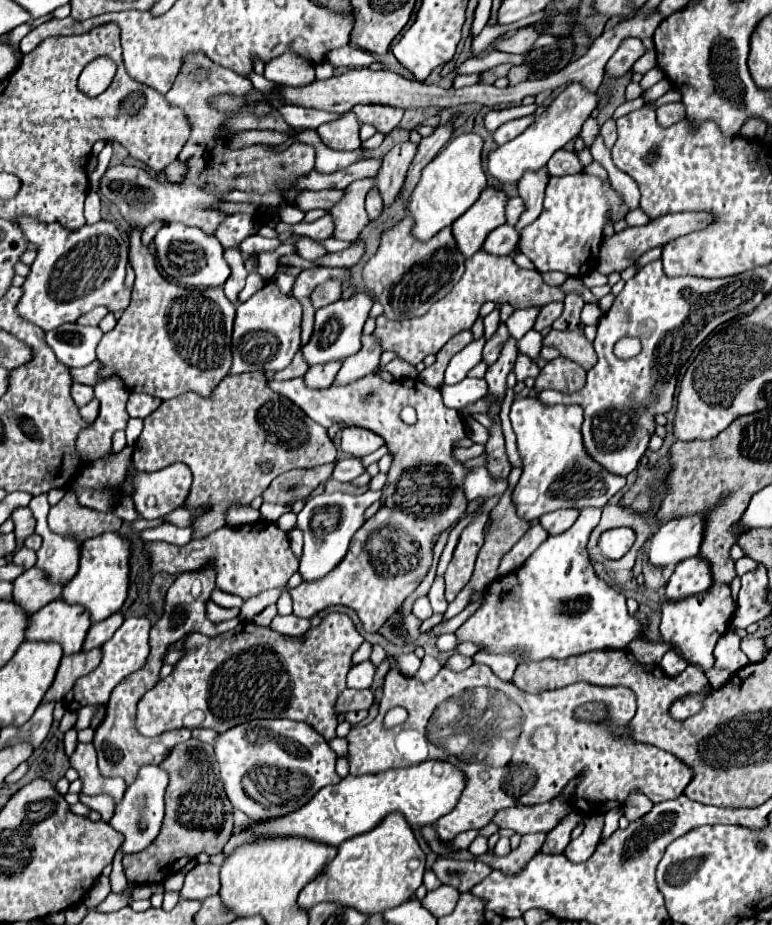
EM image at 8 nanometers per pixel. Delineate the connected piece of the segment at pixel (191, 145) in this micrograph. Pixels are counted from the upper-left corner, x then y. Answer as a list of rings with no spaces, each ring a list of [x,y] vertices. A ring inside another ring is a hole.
[[[193,53],[185,57],[185,67],[177,77],[177,83],[165,95],[169,105],[183,109],[189,121],[189,139],[183,145],[179,159],[187,165],[185,177],[179,183],[171,183],[165,171],[151,175],[147,169],[129,167],[129,165],[115,165],[109,167],[100,180],[99,190],[106,193],[109,201],[113,201],[121,213],[121,217],[131,225],[145,229],[153,221],[161,223],[183,223],[193,225],[205,231],[207,235],[215,235],[221,221],[229,215],[221,211],[221,205],[227,201],[223,199],[231,191],[249,191],[249,193],[287,193],[287,189],[313,171],[315,165],[315,149],[303,143],[291,143],[285,151],[275,151],[275,145],[249,145],[241,149],[231,149],[231,139],[237,135],[225,129],[225,121],[233,113],[253,113],[255,117],[267,117],[273,113],[273,105],[267,99],[245,103],[237,111],[219,111],[215,109],[215,99],[221,95],[247,99],[255,91],[253,83],[247,77],[241,77],[229,69],[215,67],[205,55]]]

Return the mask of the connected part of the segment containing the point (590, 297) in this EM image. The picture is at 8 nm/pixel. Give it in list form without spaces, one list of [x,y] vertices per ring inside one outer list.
[[[568,277],[560,288],[565,294],[577,292],[583,297],[586,303],[597,303],[595,296],[591,293],[590,289],[584,285],[583,280],[579,277]]]

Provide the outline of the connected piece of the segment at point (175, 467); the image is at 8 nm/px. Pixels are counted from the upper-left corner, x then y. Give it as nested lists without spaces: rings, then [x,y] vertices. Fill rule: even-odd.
[[[177,461],[155,473],[133,471],[129,479],[137,511],[145,519],[159,519],[185,501],[191,487],[191,469]]]

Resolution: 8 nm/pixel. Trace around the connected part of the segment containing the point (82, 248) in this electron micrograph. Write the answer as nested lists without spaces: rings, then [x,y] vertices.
[[[17,219],[17,223],[37,247],[37,257],[15,307],[23,319],[35,323],[43,331],[51,331],[63,323],[77,321],[97,305],[107,305],[111,313],[123,311],[129,305],[131,291],[123,285],[129,243],[115,223],[99,221],[95,225],[83,225],[77,231],[69,231],[59,223],[37,223],[37,219]]]

